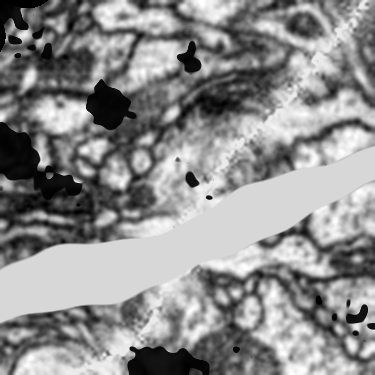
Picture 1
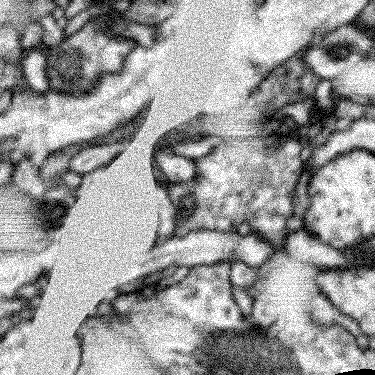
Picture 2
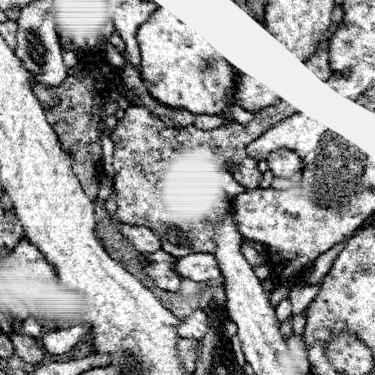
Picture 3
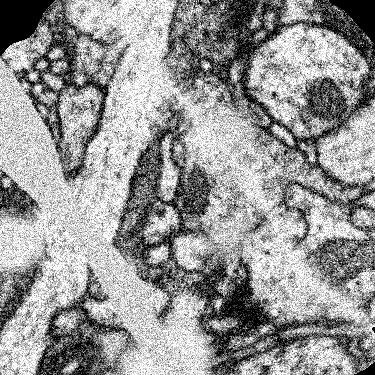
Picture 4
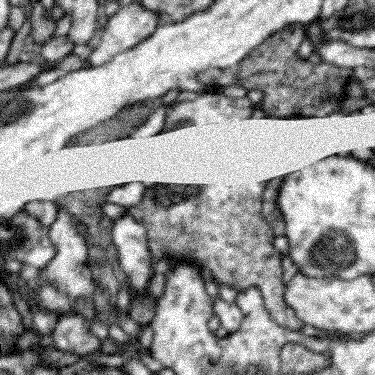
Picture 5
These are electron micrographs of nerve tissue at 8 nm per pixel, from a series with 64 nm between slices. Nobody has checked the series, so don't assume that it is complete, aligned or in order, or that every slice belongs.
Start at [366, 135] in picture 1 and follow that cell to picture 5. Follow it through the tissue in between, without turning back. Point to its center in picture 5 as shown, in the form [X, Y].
[340, 231]

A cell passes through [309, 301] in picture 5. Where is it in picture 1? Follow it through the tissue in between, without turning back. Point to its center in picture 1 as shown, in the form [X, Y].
[372, 309]

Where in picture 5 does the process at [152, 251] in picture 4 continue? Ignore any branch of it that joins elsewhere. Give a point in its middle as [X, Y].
[112, 210]

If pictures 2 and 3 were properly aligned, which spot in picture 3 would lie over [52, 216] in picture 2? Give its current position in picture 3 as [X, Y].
[218, 305]

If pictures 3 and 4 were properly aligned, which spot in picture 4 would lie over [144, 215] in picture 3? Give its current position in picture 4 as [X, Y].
[189, 167]

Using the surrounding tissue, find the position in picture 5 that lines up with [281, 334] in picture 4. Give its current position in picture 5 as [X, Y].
[141, 364]

